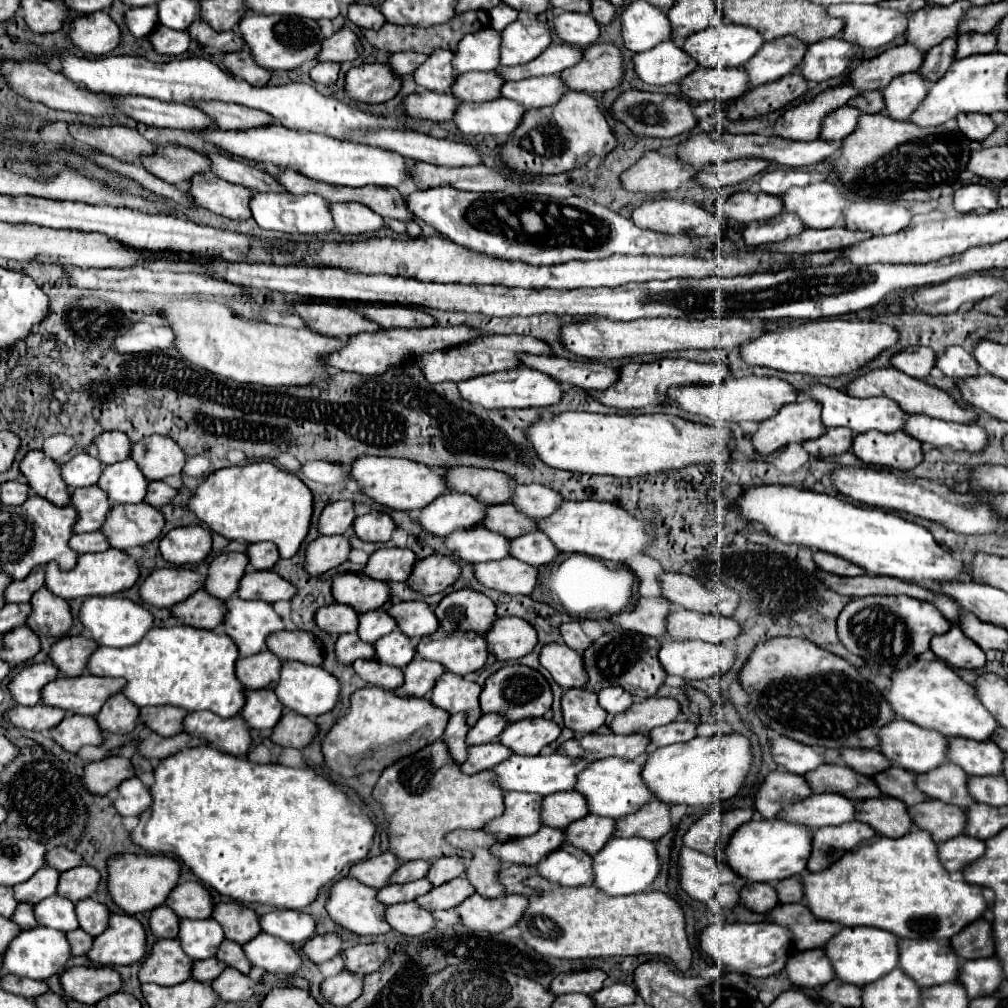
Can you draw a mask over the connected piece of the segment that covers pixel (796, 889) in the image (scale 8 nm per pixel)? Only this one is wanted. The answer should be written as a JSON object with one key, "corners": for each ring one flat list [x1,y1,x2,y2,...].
{"corners":[[789,877,773,883,779,903,801,903,803,901,803,885,801,877]]}

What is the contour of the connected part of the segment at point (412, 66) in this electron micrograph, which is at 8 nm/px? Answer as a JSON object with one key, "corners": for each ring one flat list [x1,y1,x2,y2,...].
{"corners":[[405,51,405,53,391,53,389,55,389,67,395,75,407,75,407,73,413,73,427,57,425,55,417,55,417,53,411,53,411,51]]}

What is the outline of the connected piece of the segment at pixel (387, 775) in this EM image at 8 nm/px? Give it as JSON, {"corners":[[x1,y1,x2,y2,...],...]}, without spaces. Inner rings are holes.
{"corners":[[441,739,417,751,417,755,409,755,387,767,375,783,373,799,381,803,383,815,389,823,389,849,401,861,433,861,441,855,471,859,469,851,449,847,443,839,445,833,455,829,483,829,489,819,495,819,503,811,503,791,493,787,493,773,461,773]]}

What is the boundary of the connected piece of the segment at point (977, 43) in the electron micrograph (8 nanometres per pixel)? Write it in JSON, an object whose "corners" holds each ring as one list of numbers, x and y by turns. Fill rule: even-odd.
{"corners":[[969,33,957,37,957,51,955,59,963,59,975,53,993,53,997,45,995,33]]}

